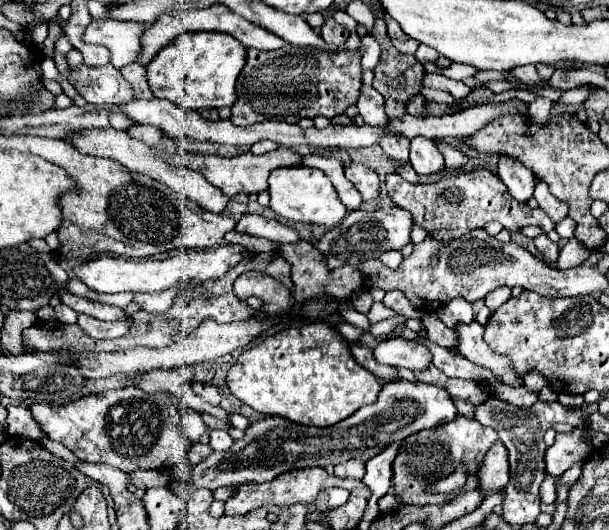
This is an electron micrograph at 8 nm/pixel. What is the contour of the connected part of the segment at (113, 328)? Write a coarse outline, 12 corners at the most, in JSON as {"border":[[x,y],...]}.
{"border":[[78,315],[80,329],[92,339],[128,333],[128,321],[100,321]]}

